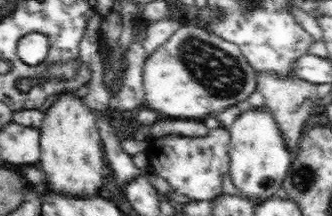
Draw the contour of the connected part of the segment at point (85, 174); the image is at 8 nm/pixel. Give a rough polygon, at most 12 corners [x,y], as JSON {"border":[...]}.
{"border":[[60,92],[36,166],[54,192],[104,188],[96,116]]}

